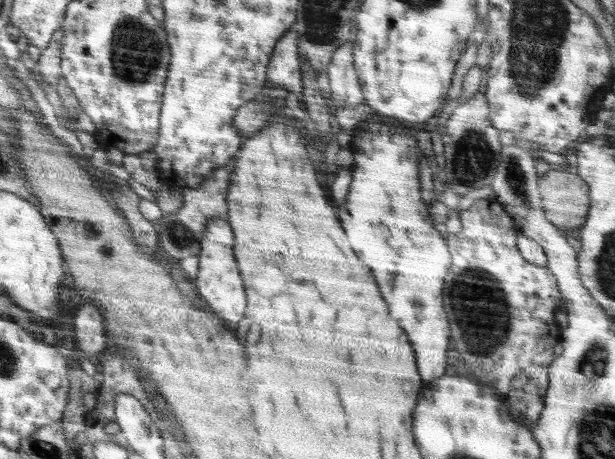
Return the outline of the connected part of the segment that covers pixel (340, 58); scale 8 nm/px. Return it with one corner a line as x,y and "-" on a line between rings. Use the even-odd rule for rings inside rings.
346,41
334,53
326,73
330,78
331,97
335,107
346,107
352,110
364,103
362,85
354,68
353,42

